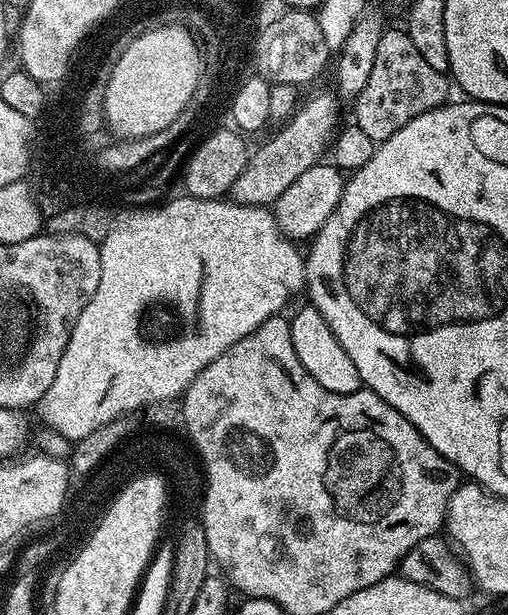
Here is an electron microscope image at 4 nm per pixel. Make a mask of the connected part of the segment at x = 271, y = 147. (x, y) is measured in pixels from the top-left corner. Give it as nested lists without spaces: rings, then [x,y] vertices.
[[[316,95],[313,99],[306,100],[297,109],[296,116],[273,139],[266,140],[257,151],[255,148],[249,154],[246,169],[242,169],[242,173],[238,175],[238,181],[234,181],[230,192],[231,198],[237,203],[246,204],[248,207],[268,207],[275,204],[276,199],[282,197],[282,193],[286,193],[286,189],[290,189],[290,185],[294,185],[294,181],[298,181],[298,177],[302,177],[302,173],[306,173],[306,169],[316,166],[325,158],[338,130],[336,114],[339,111],[340,103],[332,95]]]

